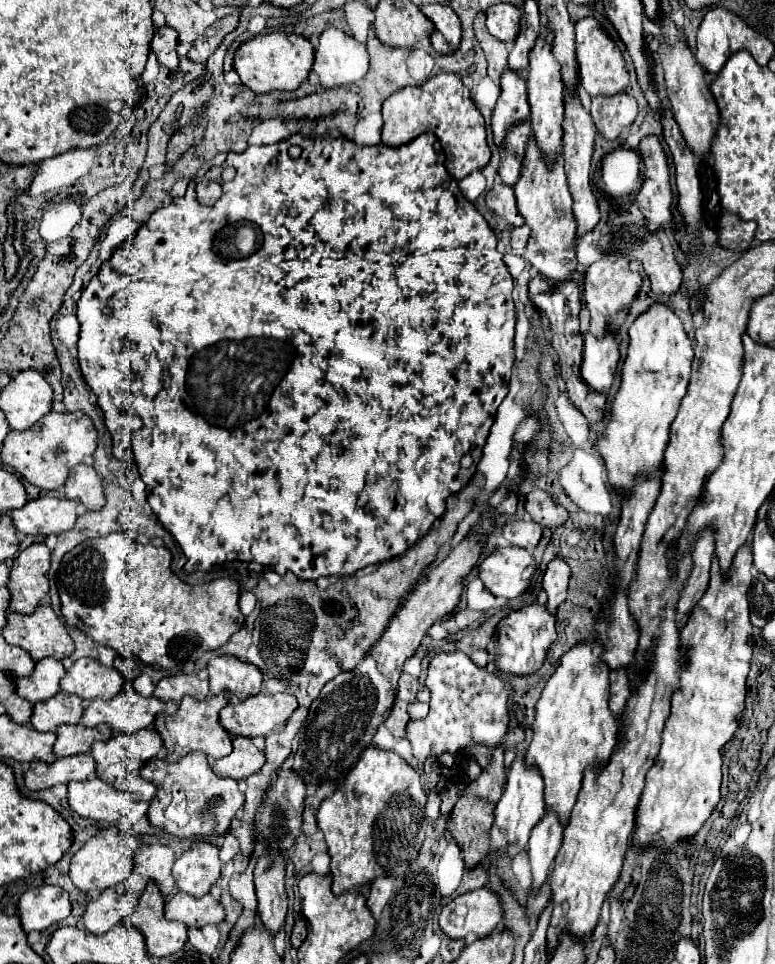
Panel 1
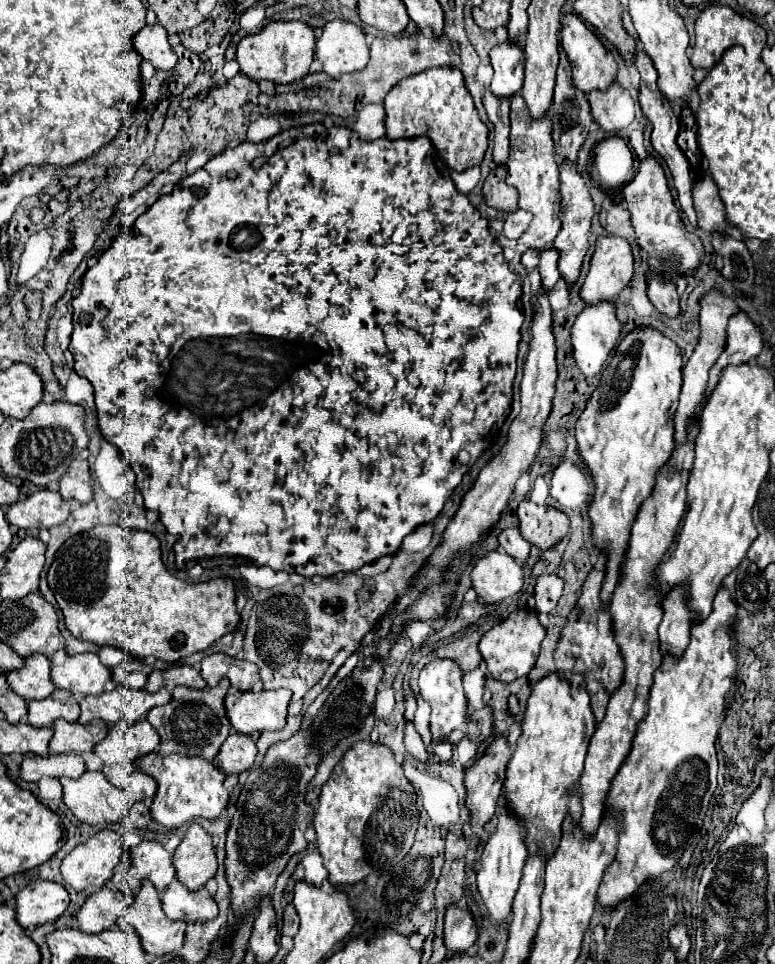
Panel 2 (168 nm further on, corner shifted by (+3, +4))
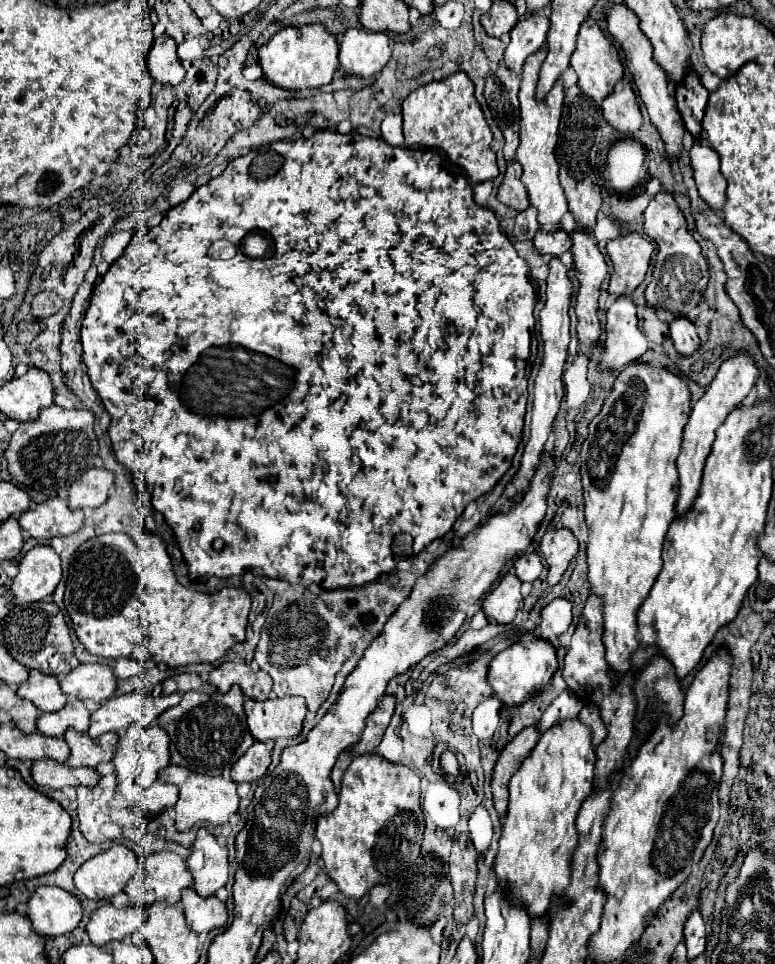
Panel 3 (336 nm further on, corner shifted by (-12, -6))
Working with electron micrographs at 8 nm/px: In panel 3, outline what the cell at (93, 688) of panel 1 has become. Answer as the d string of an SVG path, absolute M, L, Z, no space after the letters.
M80 664L60 678L60 686L70 698L94 698L96 702L104 702L114 696L116 676L106 664Z

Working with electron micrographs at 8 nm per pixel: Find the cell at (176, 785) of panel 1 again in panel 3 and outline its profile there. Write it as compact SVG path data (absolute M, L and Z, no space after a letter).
M168 766L166 770L160 772L162 782L168 784L176 784L180 788L180 796L178 802L174 806L176 812L176 826L180 832L188 832L192 826L196 826L198 822L208 822L214 826L226 824L228 818L238 810L240 798L236 794L236 784L232 780L226 780L222 776L206 776L206 774L196 774L178 766Z

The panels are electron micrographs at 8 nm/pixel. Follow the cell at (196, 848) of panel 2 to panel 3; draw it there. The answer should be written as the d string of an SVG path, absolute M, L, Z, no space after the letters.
M204 828L198 830L186 864L194 876L194 890L204 898L212 896L228 880L228 852Z

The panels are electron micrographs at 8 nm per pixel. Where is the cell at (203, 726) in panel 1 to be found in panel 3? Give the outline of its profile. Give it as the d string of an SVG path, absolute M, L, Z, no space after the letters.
M232 686L228 694L214 694L214 696L192 690L182 696L178 706L160 714L158 724L164 726L164 730L170 736L172 764L184 766L192 772L230 778L230 768L254 744L254 738L246 724L242 702L244 694L240 686Z

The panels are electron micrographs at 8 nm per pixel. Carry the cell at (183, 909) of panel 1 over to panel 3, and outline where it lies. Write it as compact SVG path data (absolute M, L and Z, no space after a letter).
M192 888L182 890L182 906L186 912L186 922L194 932L210 932L222 928L228 920L226 904L216 896L200 898Z

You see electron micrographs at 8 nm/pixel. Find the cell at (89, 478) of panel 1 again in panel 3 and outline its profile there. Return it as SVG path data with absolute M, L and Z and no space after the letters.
M92 468L82 474L80 480L70 486L70 506L72 508L98 508L106 502L108 492L114 484L114 474L106 468Z

